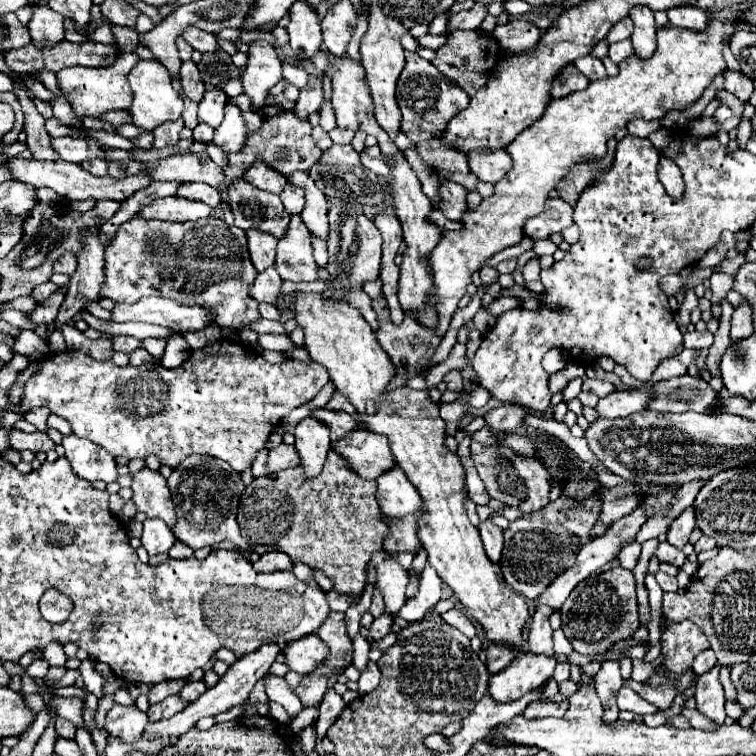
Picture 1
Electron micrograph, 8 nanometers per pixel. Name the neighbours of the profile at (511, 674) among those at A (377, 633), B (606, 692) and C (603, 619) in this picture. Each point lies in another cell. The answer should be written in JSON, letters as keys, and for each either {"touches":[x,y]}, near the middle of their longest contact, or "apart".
{"A":"apart","B":"apart","C":"apart"}

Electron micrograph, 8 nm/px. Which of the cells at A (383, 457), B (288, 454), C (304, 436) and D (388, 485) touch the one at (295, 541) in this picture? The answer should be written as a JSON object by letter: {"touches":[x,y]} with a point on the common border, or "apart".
{"A":{"touches":[350,466]},"B":{"touches":[283,469]},"C":{"touches":[318,473]},"D":{"touches":[375,496]}}

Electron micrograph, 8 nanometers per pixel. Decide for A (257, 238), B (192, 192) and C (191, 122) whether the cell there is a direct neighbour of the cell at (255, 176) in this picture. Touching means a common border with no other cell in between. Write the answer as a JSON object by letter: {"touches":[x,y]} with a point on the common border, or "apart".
{"A":"apart","B":"apart","C":"apart"}

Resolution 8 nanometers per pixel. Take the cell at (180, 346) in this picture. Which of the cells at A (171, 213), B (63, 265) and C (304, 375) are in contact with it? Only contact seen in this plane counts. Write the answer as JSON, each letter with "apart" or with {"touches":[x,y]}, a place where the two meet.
{"A":"apart","B":"apart","C":{"touches":[174,367]}}

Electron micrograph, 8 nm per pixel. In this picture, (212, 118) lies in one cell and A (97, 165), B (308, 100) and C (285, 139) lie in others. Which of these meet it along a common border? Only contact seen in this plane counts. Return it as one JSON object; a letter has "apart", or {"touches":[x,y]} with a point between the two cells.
{"A":"apart","B":"apart","C":"apart"}

